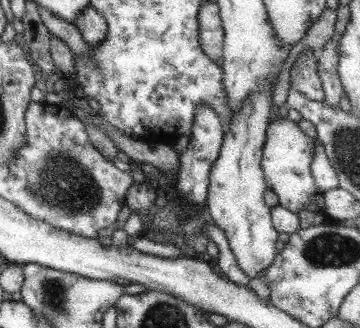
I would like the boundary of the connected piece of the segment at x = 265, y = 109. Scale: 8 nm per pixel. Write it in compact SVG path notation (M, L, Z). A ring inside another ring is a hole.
M254 91L243 101L233 119L225 123L219 159L211 169L207 193L210 217L225 234L238 266L246 272L250 281L262 276L278 253L278 231L271 223L271 207L264 201L268 187L261 167L266 133L270 125L272 98L271 93Z

